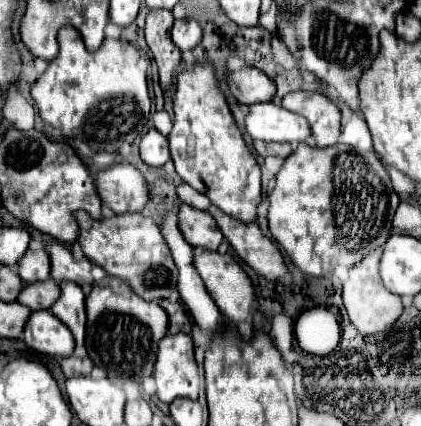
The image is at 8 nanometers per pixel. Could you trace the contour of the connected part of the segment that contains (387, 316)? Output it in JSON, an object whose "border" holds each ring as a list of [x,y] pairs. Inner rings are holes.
{"border":[[[381,249],[371,251],[353,271],[351,277],[347,279],[347,283],[343,285],[343,305],[349,313],[349,321],[351,325],[361,333],[361,335],[375,335],[385,331],[387,327],[395,325],[395,321],[401,317],[403,313],[403,305],[401,305],[401,297],[395,293],[389,293],[379,277],[379,257],[381,257]]]}

